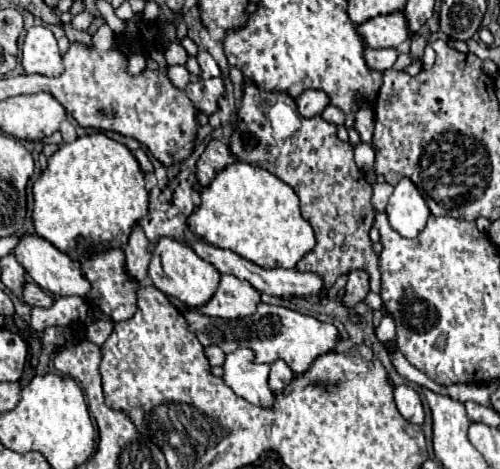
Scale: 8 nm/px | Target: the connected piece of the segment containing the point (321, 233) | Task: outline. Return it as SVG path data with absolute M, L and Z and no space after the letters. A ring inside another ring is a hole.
M244 82L242 106L228 144L230 152L242 162L276 174L298 194L302 216L314 228L316 246L296 264L296 270L318 274L324 280L324 290L332 288L340 274L364 270L370 280L370 290L378 294L378 256L374 254L372 240L368 236L376 210L370 204L372 186L364 180L364 172L354 162L354 148L348 142L342 142L336 134L336 124L326 122L320 114L304 118L298 132L276 142L268 120L268 110L276 100L290 100L290 96L284 92L264 92L254 82Z

